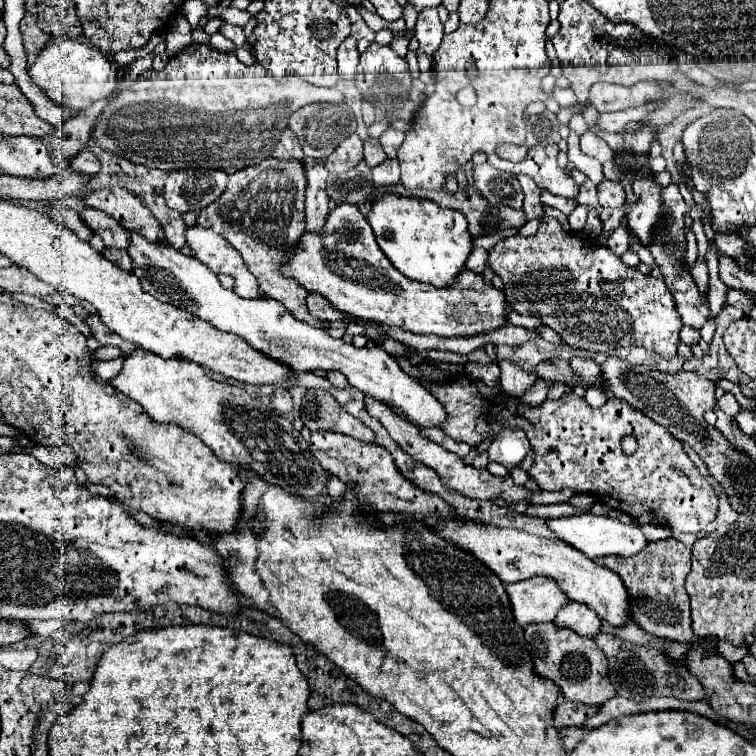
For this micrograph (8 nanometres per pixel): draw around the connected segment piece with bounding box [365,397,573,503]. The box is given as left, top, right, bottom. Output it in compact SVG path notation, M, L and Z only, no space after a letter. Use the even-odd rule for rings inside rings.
M365 397L365 405L367 405L367 411L371 415L375 415L381 425L389 431L389 435L393 437L393 441L397 441L409 455L413 455L413 459L429 465L431 469L435 469L441 479L451 487L451 489L457 489L459 493L467 495L467 497L477 497L477 499L489 499L489 501L497 501L497 499L503 499L507 503L519 503L519 501L529 501L529 503L567 503L573 495L571 489L561 489L561 491L529 491L525 485L515 485L513 477L507 475L507 477L497 477L497 475L491 475L487 469L477 469L473 465L467 465L457 453L451 453L447 449L443 449L439 443L427 439L421 435L421 431L413 425L413 423L407 423L405 419L401 419L397 413L393 413L387 405L375 401L375 399L369 399Z

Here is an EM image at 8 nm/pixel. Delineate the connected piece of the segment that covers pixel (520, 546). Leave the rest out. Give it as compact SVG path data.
M433 517L423 521L431 521L443 537L447 537L461 549L475 555L479 561L483 561L495 575L501 577L503 583L515 583L535 575L547 575L559 583L559 587L567 593L571 601L585 603L589 609L593 609L603 621L611 623L613 627L625 627L631 621L629 595L619 575L603 565L597 565L581 551L575 551L575 547L571 547L569 543L549 541L549 539L529 535L525 531L501 529L489 523L475 523L463 519Z

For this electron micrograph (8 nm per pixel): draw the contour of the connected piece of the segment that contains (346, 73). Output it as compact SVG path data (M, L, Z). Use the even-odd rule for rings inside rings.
M349 35L337 51L337 65L339 65L339 75L343 79L351 79L357 71L359 65L359 51L357 51L357 41Z

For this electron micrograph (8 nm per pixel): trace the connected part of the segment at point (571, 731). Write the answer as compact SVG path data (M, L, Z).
M565 727L565 729L561 729L561 737L565 741L567 751L573 751L575 745L579 741L583 741L585 735L587 735L587 727Z

